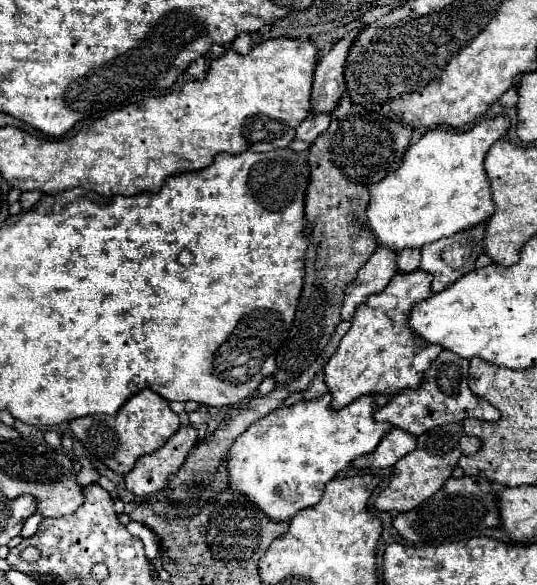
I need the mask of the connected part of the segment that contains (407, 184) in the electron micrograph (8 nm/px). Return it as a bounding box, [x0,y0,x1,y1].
[358,115,510,251]

